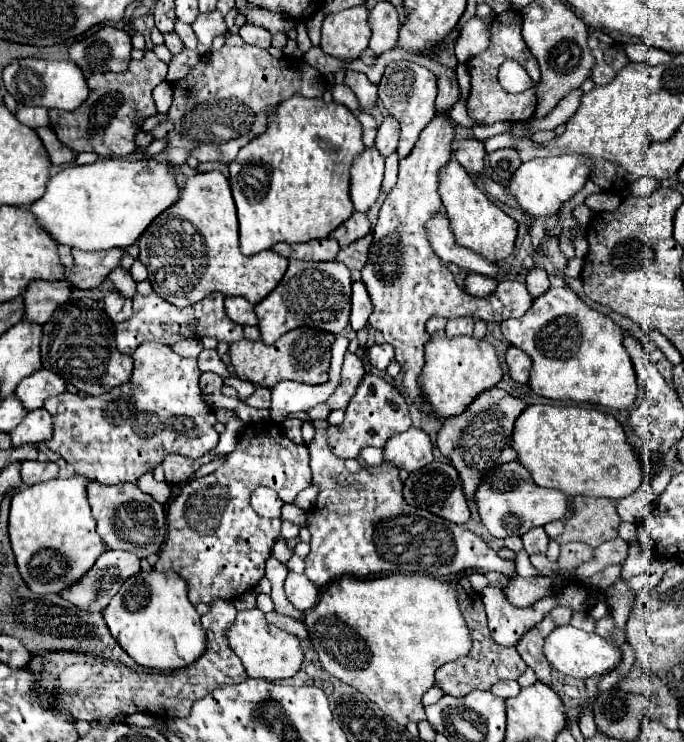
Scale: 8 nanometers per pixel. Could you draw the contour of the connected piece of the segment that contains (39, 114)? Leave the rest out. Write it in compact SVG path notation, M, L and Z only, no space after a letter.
M20 106L16 112L16 118L30 126L30 128L38 128L38 126L48 126L48 110L40 108L40 106Z

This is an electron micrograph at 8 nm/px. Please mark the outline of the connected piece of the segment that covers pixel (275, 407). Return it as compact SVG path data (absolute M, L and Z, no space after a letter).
M338 334L336 342L332 344L332 368L330 368L330 380L326 384L308 386L300 382L278 382L272 388L272 406L270 406L272 420L282 422L288 414L306 412L316 404L326 402L340 382L340 368L346 350L348 350L348 338L344 334Z

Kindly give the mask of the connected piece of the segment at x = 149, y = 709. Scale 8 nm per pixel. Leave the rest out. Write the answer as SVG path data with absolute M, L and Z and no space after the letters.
M216 600L210 604L210 610L202 616L202 624L208 636L206 652L188 668L176 670L172 674L138 674L116 662L100 662L98 658L72 654L72 652L50 652L34 656L28 664L30 670L38 676L36 690L40 694L54 694L62 700L62 708L70 712L76 720L94 722L102 716L134 714L144 712L158 718L176 718L188 716L196 700L204 698L212 690L224 684L240 684L248 678L240 658L230 650L224 628L234 622L236 606L232 600Z

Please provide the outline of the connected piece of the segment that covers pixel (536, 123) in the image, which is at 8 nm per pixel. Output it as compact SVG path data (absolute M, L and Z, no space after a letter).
M572 90L568 92L558 104L556 108L544 116L544 118L534 118L532 122L526 124L528 132L538 132L538 130L554 130L558 124L564 124L576 110L578 110L578 102L580 102L582 90Z

